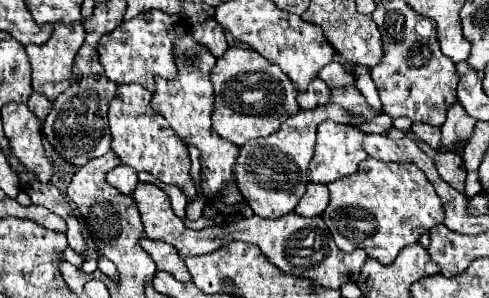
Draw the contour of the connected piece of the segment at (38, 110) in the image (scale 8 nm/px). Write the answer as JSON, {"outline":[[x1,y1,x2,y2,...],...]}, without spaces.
{"outline":[[32,92,30,100,28,100,28,108,30,108,30,110,32,110,40,120,44,120,44,118,48,116,48,112,52,110,52,102,50,102,48,98,44,98,42,94]]}

